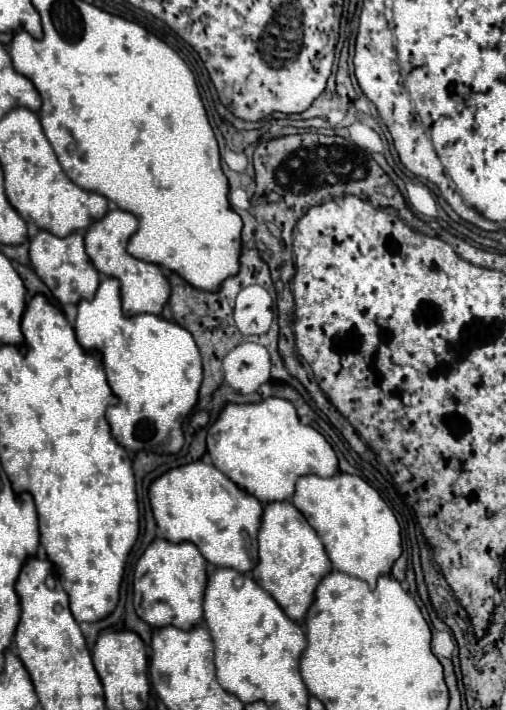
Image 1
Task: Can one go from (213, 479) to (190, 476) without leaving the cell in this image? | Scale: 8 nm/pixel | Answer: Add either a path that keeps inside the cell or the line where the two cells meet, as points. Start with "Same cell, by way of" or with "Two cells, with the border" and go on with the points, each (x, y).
Same cell, by way of (202, 474)

